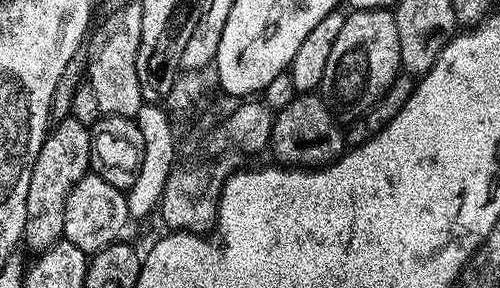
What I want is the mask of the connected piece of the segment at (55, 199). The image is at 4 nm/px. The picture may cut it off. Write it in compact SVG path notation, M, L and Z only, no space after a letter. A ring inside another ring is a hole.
M69 116L55 122L54 128L45 137L42 147L38 151L38 159L34 159L34 171L30 171L30 191L26 191L26 227L24 228L23 244L29 245L37 251L45 251L60 242L64 235L64 216L66 215L66 199L84 174L89 172L92 160L90 159L90 143L92 134L89 126L78 123L78 119Z

